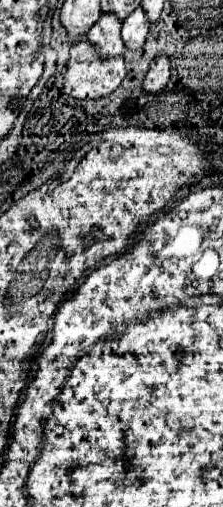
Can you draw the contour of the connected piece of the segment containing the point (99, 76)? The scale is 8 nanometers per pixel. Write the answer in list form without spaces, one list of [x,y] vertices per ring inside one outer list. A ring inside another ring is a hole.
[[[89,42],[71,48],[65,72],[65,94],[75,100],[97,100],[109,96],[125,78],[123,58],[97,58],[97,50]]]

